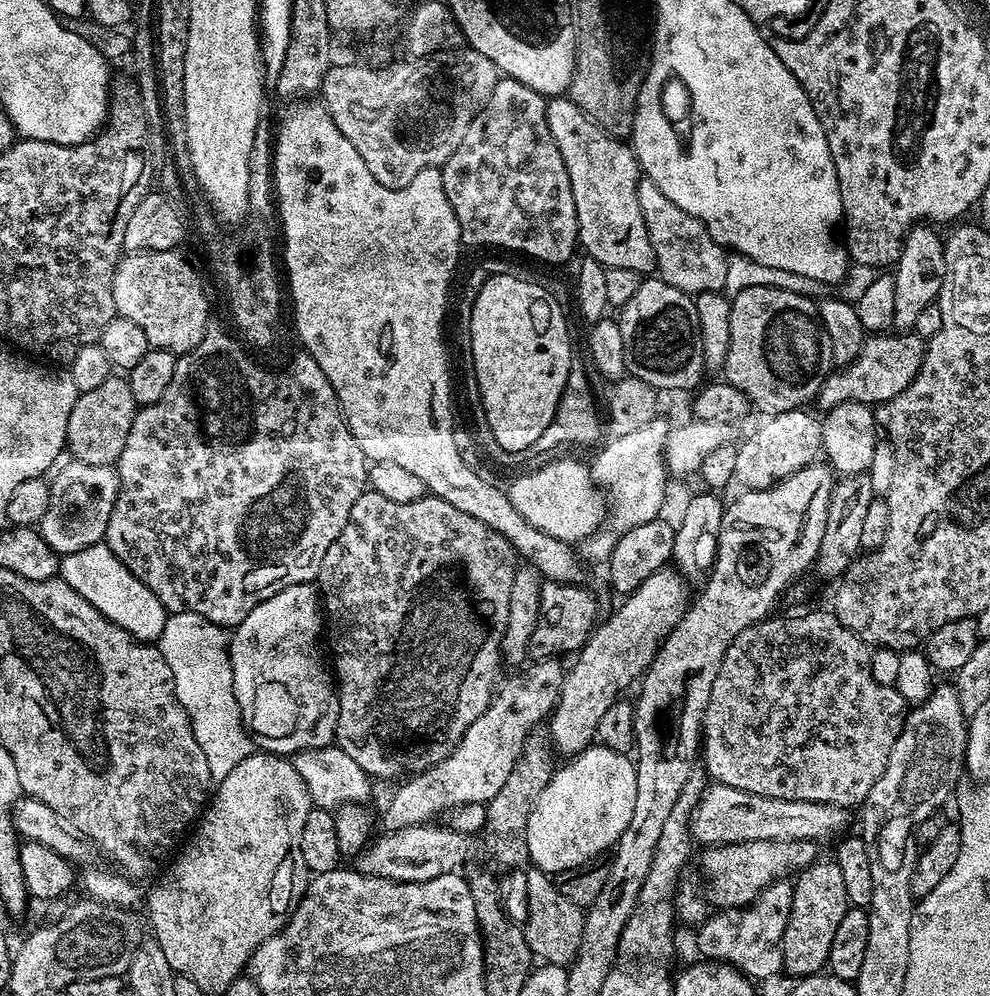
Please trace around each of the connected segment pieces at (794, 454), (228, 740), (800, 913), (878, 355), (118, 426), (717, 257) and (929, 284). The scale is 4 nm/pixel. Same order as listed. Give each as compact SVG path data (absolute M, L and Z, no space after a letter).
M808 410L783 412L767 417L763 422L765 424L736 450L738 462L734 466L735 483L741 484L739 487L744 490L757 492L774 486L778 481L813 463L822 452L821 421L812 417Z
M178 612L169 615L158 647L174 674L178 702L182 702L192 723L194 738L198 738L198 746L202 746L202 754L206 754L206 766L210 766L213 781L224 780L238 762L254 751L253 737L240 719L234 694L229 633L198 614Z
M831 859L823 860L804 869L793 883L793 904L780 943L784 959L783 971L789 972L792 978L815 976L827 965L830 942L834 942L842 914L846 914L850 907L842 870L838 870Z
M868 334L864 345L855 360L837 367L824 380L820 388L818 404L824 410L838 406L840 403L862 403L879 406L893 400L902 390L914 382L918 370L924 361L926 340L915 334Z
M109 374L102 386L79 393L66 422L66 452L75 463L86 466L112 466L126 447L126 437L136 417L138 406L130 394L127 379L120 374Z
M647 178L641 179L639 184L638 202L656 255L655 267L658 269L659 279L689 294L724 292L728 256L725 249L709 233L707 225L686 214L680 206L675 206L674 202Z
M924 222L911 228L904 237L904 244L900 248L899 258L894 265L892 272L895 293L893 322L904 332L913 329L921 311L939 297L942 278L945 274L945 262L942 236L935 231L939 232L935 227Z

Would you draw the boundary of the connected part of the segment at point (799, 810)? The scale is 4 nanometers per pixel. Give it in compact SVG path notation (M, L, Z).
M712 782L705 787L698 806L692 812L690 831L693 841L700 846L759 840L822 842L822 839L839 832L840 824L837 820L845 812L844 808L836 804L766 798L738 790L734 786Z

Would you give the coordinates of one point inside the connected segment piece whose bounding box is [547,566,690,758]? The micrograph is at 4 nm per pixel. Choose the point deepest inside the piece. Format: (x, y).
(618, 653)

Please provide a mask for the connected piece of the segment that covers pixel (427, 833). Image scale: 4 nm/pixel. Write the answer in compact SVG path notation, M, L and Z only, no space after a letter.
M425 822L415 824L402 830L384 832L377 840L373 839L366 848L354 860L355 871L361 872L363 876L377 876L385 882L397 880L398 882L426 882L430 878L438 878L442 874L450 874L463 869L470 858L470 848L468 852L469 837L461 832L457 832L451 826L439 828L436 822Z

